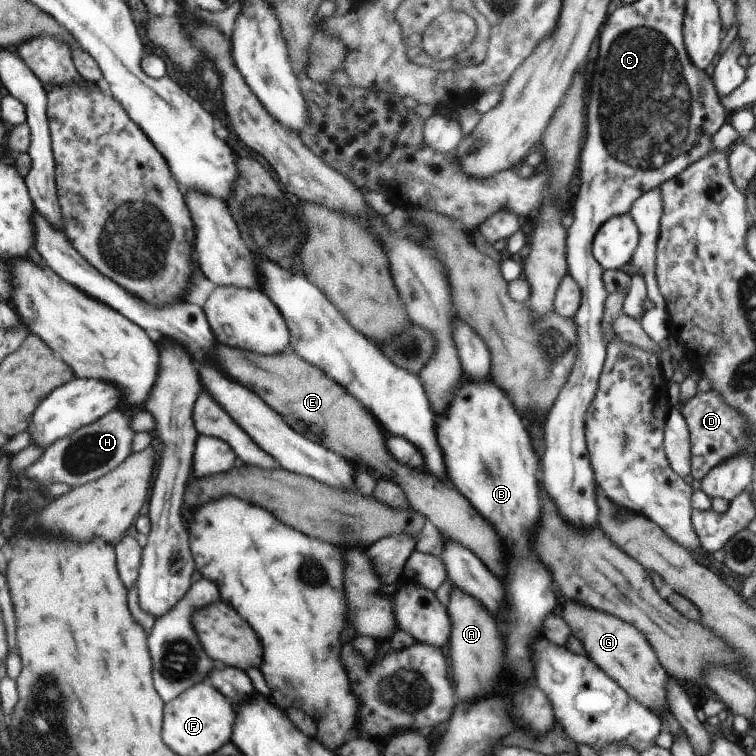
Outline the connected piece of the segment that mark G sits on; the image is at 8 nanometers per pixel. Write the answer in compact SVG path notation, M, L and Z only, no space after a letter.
M565 602L563 606L563 620L567 622L571 634L575 638L581 640L587 656L599 664L599 668L603 668L603 672L607 672L607 676L611 676L611 680L615 680L615 684L619 688L623 688L625 692L633 696L635 700L639 700L639 704L645 705L656 713L659 708L667 707L665 702L665 674L653 654L653 650L649 648L645 636L641 632L637 632L633 626L611 618L603 612L597 610L583 610L579 606L575 606L573 602Z

